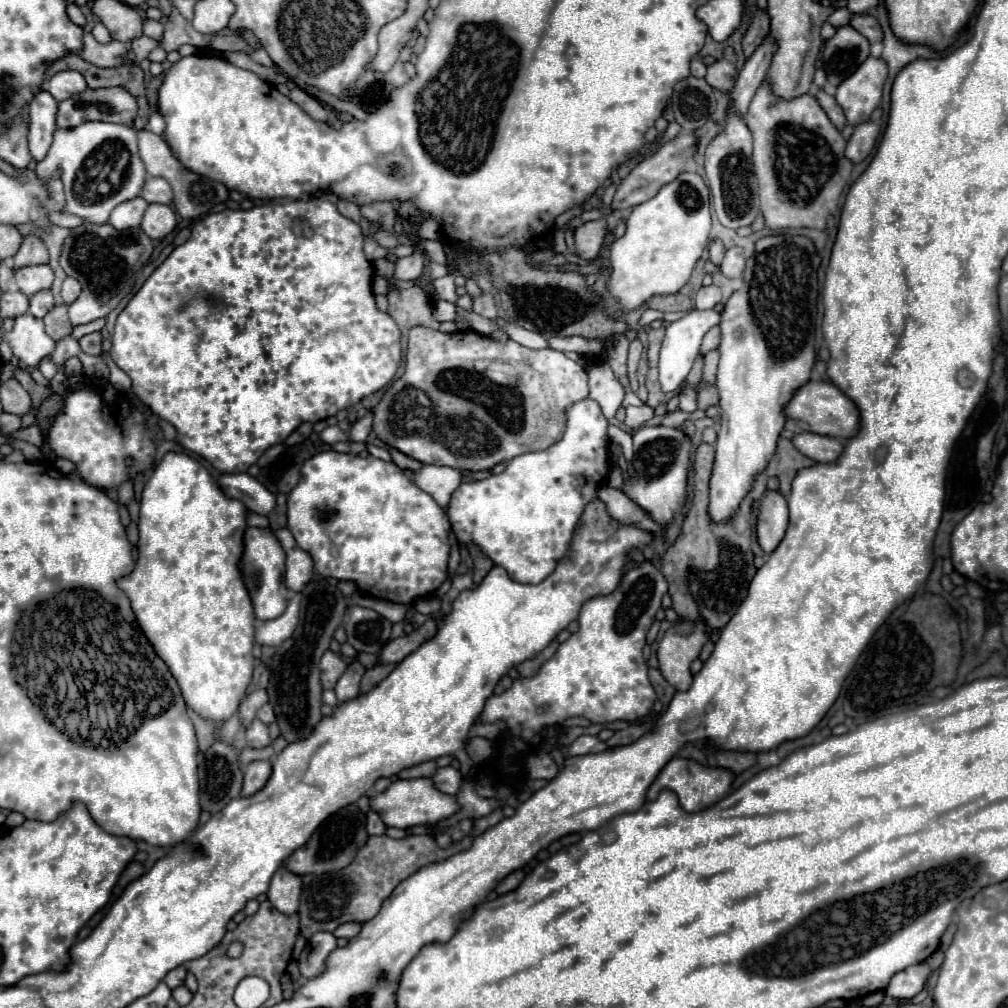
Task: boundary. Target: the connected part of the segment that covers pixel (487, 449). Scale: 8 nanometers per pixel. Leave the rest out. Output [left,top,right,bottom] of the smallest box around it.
[373,326,587,470]

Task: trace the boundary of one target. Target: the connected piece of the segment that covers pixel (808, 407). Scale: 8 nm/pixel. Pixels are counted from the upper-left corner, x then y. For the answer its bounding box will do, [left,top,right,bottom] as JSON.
[783,380,859,440]

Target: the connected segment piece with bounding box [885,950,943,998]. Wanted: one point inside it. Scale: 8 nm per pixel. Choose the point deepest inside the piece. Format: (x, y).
(909, 982)

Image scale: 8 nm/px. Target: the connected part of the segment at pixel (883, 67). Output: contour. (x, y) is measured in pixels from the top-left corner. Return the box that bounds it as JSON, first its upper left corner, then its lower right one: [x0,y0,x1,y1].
[835,56,887,124]

